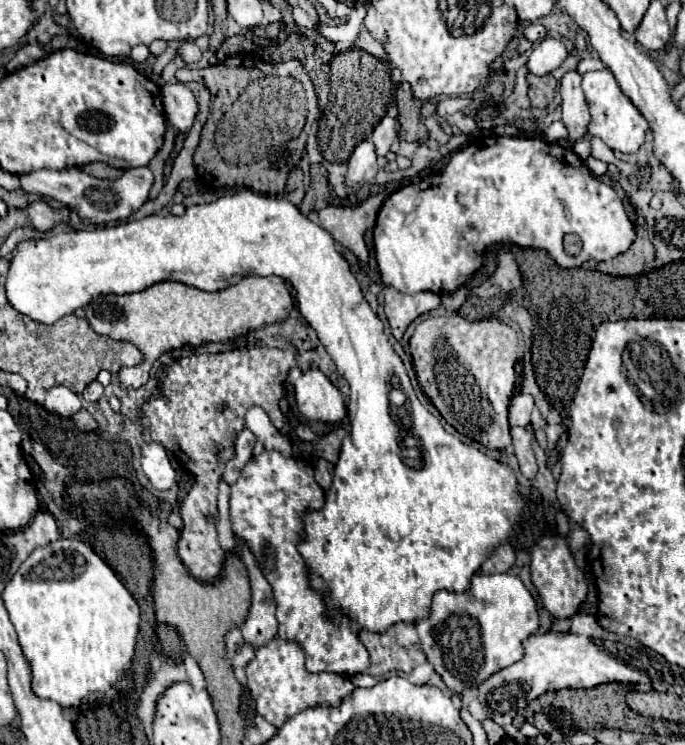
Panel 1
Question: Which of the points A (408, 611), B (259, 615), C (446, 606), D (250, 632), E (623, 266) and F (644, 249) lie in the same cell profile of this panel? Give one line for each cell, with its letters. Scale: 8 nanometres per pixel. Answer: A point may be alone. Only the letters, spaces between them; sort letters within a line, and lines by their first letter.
A
B D
C
E F

